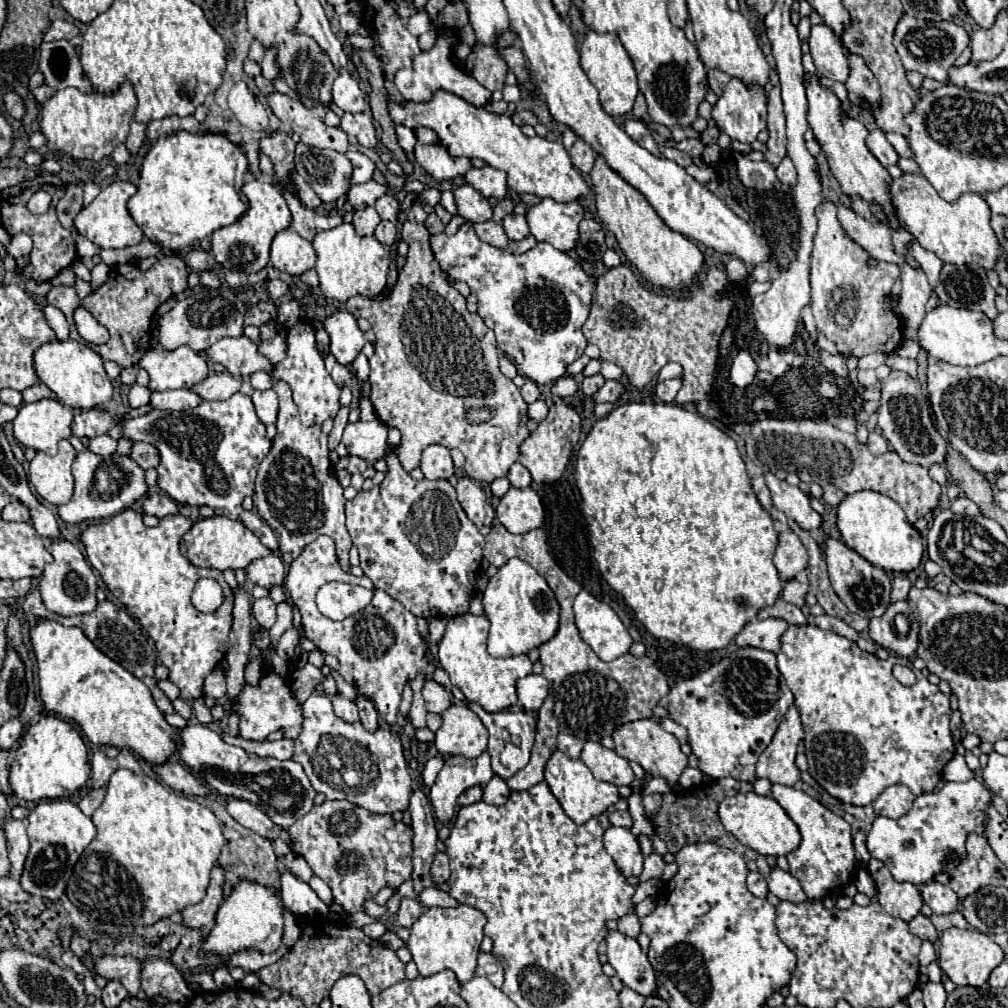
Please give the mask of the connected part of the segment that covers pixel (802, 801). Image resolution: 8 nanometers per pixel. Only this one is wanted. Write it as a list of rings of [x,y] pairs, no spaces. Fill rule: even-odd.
[[[774,784],[772,798],[786,810],[786,814],[798,824],[802,832],[802,844],[786,858],[790,864],[790,874],[800,880],[806,896],[812,900],[822,900],[824,896],[836,892],[838,888],[848,886],[856,870],[850,824],[844,818],[830,812],[828,808],[824,808],[820,802],[812,800],[802,790],[794,790],[790,786]]]

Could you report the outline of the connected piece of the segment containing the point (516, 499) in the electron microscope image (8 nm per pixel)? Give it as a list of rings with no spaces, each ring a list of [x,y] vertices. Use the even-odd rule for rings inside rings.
[[[510,488],[496,508],[496,518],[512,534],[526,534],[544,524],[544,508],[540,496],[532,488]]]

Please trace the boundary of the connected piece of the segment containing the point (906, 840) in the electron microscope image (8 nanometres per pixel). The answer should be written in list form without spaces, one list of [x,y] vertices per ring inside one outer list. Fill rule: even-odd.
[[[978,780],[946,782],[938,792],[916,796],[910,812],[898,820],[878,816],[866,836],[868,852],[884,862],[898,882],[930,884],[940,872],[954,868],[966,856],[968,834],[984,834],[990,802],[990,790]]]

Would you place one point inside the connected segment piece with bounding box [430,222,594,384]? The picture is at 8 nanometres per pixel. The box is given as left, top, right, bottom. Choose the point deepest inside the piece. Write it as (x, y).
(537, 302)

